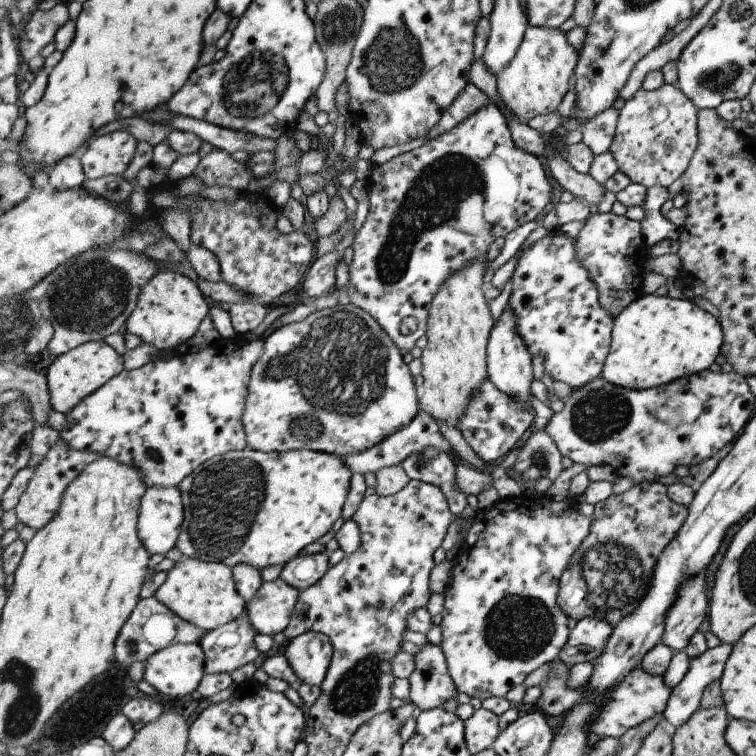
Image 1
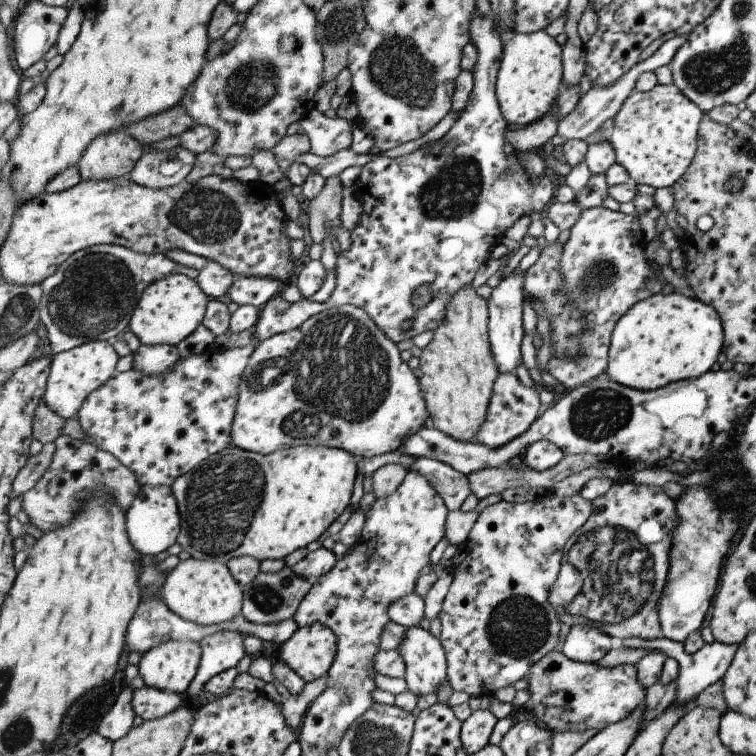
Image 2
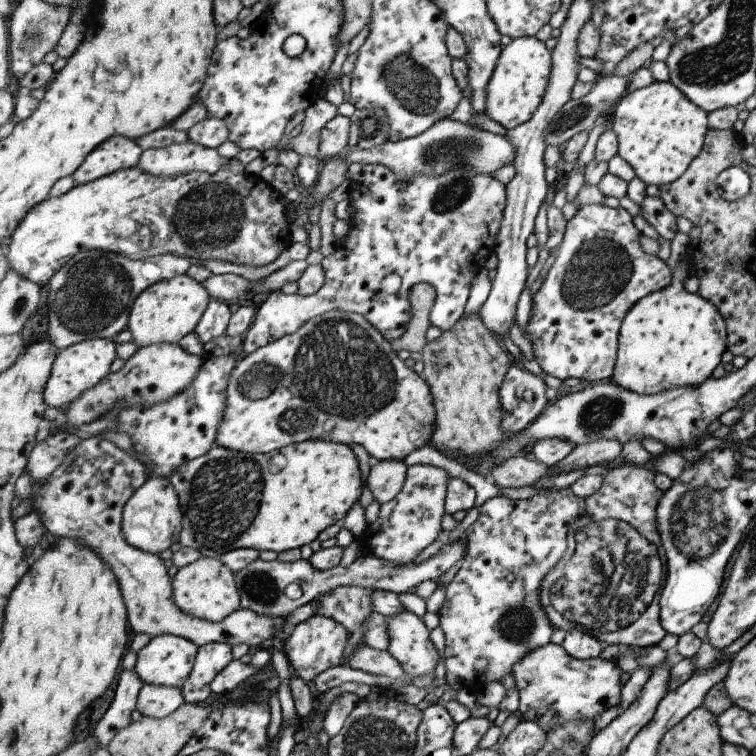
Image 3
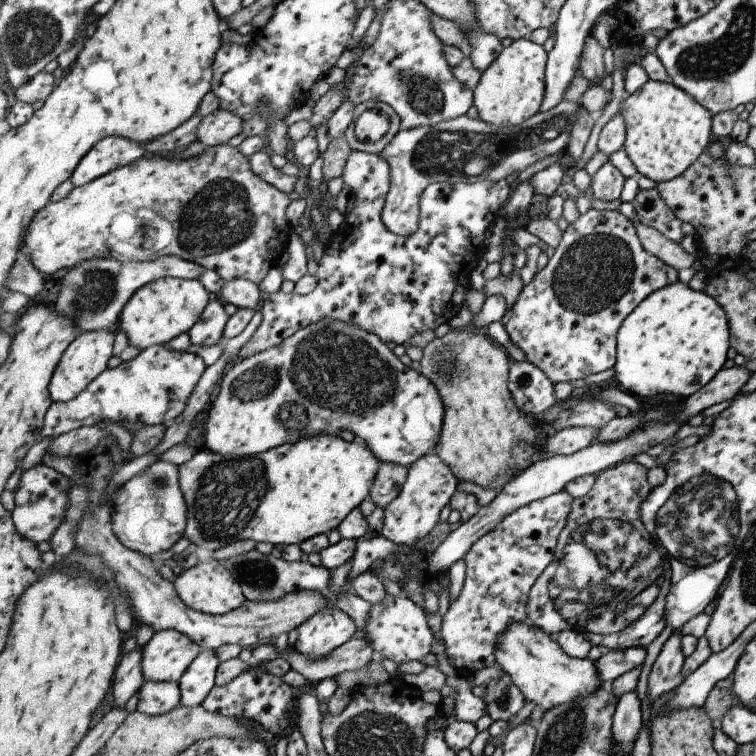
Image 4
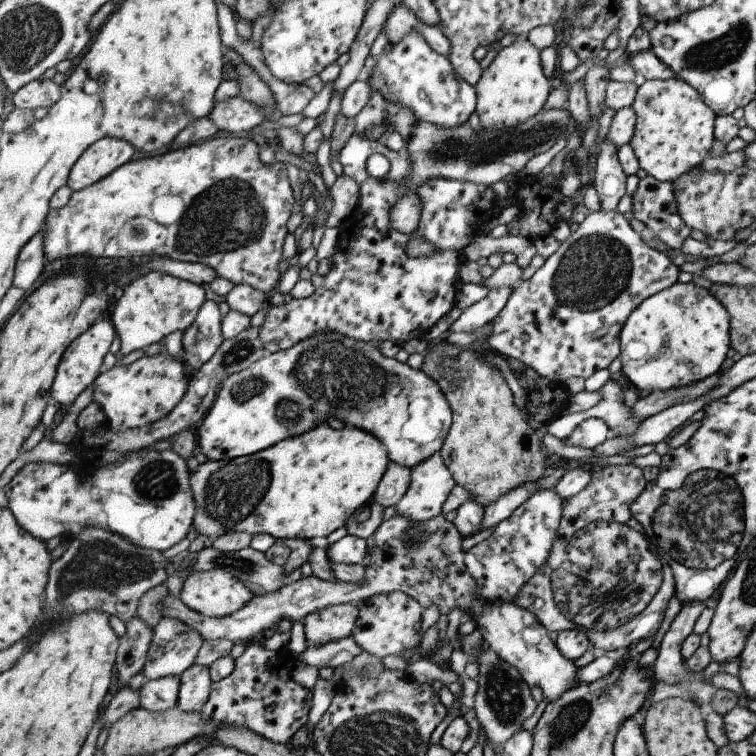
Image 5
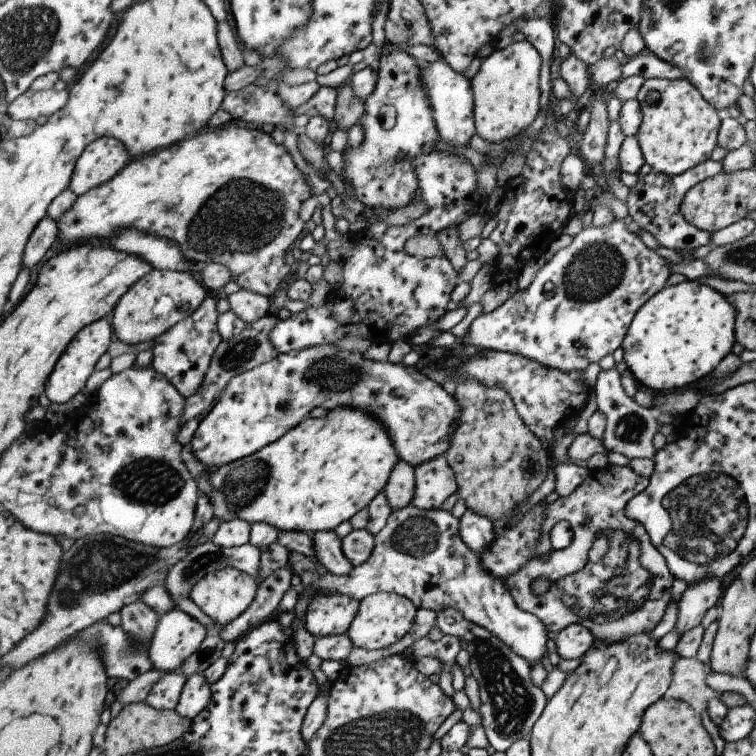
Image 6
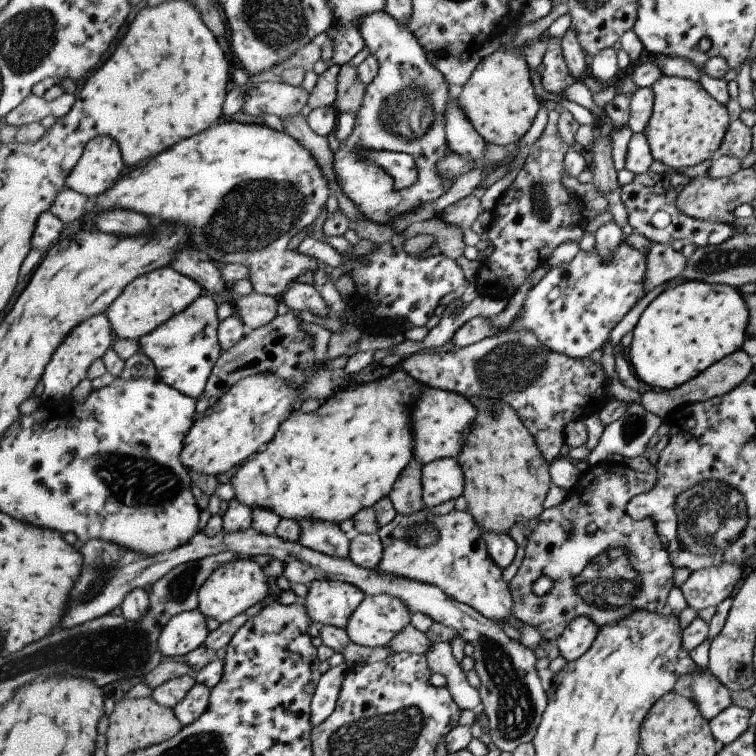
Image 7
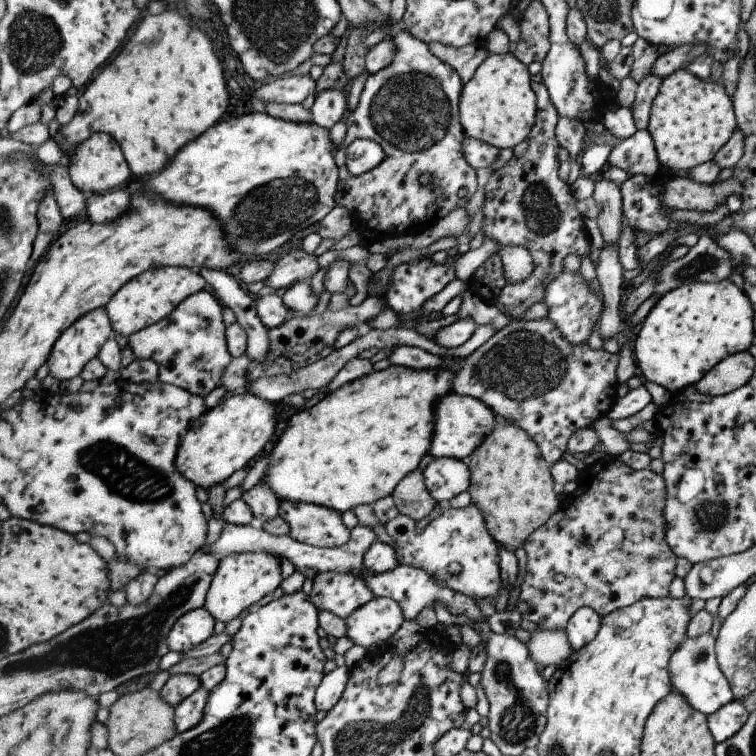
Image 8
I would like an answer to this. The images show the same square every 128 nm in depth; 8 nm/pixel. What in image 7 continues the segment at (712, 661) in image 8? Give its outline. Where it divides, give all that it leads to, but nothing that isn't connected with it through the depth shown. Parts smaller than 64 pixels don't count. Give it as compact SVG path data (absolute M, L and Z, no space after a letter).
M709 668L703 669L703 672L691 674L684 671L689 676L693 676L693 690L695 690L695 702L698 704L701 712L707 720L712 720L720 714L724 708L732 705L730 690L711 674Z

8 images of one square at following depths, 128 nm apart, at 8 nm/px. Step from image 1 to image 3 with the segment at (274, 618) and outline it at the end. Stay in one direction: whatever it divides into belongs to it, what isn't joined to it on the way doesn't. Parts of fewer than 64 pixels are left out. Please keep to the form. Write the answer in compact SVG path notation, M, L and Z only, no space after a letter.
M466 534L452 542L447 541L446 545L441 547L436 555L430 556L420 563L394 563L367 552L352 565L344 566L341 564L326 571L315 568L310 559L289 562L280 559L266 561L259 557L255 562L249 563L249 566L235 573L236 583L239 585L243 607L259 614L287 618L300 606L315 601L320 595L330 593L337 587L380 588L399 594L411 590L413 586L417 587L423 581L438 581L449 568L453 568L457 562L464 560L469 545L470 536Z

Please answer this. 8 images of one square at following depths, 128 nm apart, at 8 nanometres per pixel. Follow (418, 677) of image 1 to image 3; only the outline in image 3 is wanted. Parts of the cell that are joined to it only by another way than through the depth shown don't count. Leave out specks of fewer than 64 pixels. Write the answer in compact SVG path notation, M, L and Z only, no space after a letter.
M405 609L398 615L387 617L390 643L388 651L399 661L399 664L411 674L411 676L425 676L433 672L439 664L439 652L435 644L431 642L431 625L428 625L417 614Z

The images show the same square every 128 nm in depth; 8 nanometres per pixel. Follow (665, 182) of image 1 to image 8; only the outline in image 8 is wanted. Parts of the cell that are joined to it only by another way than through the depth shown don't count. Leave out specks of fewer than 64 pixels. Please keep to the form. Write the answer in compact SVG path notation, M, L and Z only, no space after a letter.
M679 69L664 78L659 96L651 109L648 131L653 135L660 163L669 170L690 170L697 165L713 160L713 155L720 150L732 136L735 118L731 112L731 98L725 94L723 86L711 80L705 80L689 69Z

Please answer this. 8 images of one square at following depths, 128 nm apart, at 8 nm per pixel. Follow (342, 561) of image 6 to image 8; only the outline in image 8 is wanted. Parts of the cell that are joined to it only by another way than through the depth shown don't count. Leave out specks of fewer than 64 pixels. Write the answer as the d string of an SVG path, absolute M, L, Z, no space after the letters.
M281 500L280 515L289 523L290 535L306 545L342 547L352 535L352 530L343 524L341 513L329 507Z

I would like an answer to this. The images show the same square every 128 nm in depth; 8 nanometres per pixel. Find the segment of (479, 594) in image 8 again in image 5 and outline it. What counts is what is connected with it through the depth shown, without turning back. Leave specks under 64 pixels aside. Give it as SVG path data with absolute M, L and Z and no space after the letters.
M440 514L435 518L426 520L425 522L414 521L413 519L394 515L387 519L378 528L374 534L374 547L372 548L372 559L365 566L364 582L350 583L339 579L323 580L317 575L312 574L310 577L303 577L294 583L288 583L283 588L266 595L255 595L253 600L244 606L239 612L226 617L210 617L193 610L188 604L185 604L181 598L174 598L167 594L167 598L162 600L162 617L171 617L172 619L181 619L185 624L192 626L199 631L204 640L229 639L235 644L240 642L248 642L253 640L257 634L261 634L263 630L273 628L275 624L279 624L283 618L289 618L293 622L302 622L312 612L323 611L341 603L360 604L375 595L383 595L392 592L404 592L415 598L421 603L424 609L430 606L438 606L442 614L449 614L455 608L463 608L465 615L470 615L475 620L477 630L481 632L485 642L489 645L493 652L499 654L503 661L510 662L518 668L518 671L529 686L539 686L542 689L543 696L547 698L547 702L551 702L561 698L565 691L569 688L577 686L580 682L577 680L577 671L579 667L573 664L573 661L567 658L556 643L551 642L548 628L533 614L530 610L523 608L516 602L495 602L486 603L478 597L479 584L473 578L472 572L469 572L466 563L467 551L463 550L464 536L453 521L447 520L445 514Z

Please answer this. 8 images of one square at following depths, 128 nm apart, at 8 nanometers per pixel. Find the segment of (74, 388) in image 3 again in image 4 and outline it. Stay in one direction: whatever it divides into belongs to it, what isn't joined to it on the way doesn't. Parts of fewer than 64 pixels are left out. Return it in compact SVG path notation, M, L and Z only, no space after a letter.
M101 329L83 331L69 345L64 358L56 368L50 384L50 393L54 401L69 402L76 399L105 369L109 368L109 361L115 355L114 343L116 330Z

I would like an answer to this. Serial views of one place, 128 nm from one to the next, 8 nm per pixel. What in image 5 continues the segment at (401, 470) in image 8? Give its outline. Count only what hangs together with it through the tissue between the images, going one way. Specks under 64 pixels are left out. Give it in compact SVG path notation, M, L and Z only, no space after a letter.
M327 423L320 424L318 427L309 430L309 432L304 432L301 436L290 436L255 455L244 456L240 459L222 460L220 462L201 459L197 470L190 478L197 503L197 512L193 528L196 529L199 534L215 536L217 538L231 531L247 531L253 536L267 533L272 534L276 539L283 539L285 541L291 541L292 539L306 539L308 541L311 538L317 538L317 536L327 538L327 536L331 536L337 528L347 526L350 519L359 509L370 504L374 499L381 481L384 479L385 473L388 471L389 463L392 461L392 457L389 456L388 448L372 432L362 428L343 428L343 430L337 430L337 428L331 428Z

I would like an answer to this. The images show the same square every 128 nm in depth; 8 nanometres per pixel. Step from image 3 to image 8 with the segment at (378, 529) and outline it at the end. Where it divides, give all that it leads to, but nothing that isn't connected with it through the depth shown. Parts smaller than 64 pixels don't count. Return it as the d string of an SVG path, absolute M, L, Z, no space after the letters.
M453 457L434 458L423 471L427 488L441 505L472 486L472 469L468 461Z

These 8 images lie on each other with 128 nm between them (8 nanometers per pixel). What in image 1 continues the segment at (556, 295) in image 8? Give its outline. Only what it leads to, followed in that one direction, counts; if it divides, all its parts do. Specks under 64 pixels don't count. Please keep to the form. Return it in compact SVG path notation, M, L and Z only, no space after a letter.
M595 213L584 222L575 240L581 264L591 273L600 292L601 304L615 320L632 302L645 295L643 273L651 247L643 225L626 214Z

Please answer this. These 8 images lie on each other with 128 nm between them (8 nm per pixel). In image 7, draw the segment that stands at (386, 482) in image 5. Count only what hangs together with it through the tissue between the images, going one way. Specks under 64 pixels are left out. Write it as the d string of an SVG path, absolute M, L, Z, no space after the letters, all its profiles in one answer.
M416 459L401 472L389 498L398 513L403 515L414 514L425 508L423 504L423 464Z

